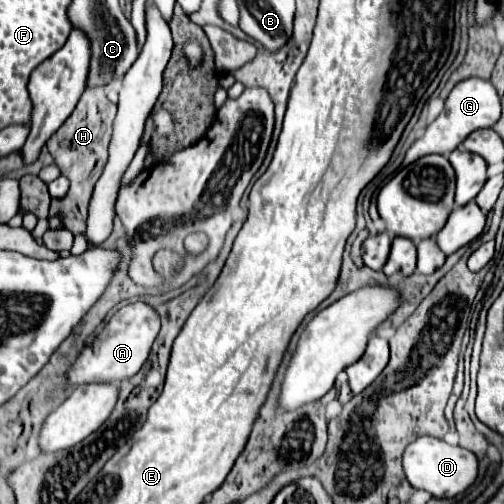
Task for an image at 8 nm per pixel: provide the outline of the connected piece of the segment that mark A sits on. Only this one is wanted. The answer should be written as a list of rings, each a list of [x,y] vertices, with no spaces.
[[[134,303],[122,307],[118,313],[110,317],[100,335],[96,335],[96,339],[90,345],[86,345],[82,353],[76,357],[74,367],[68,369],[68,387],[88,385],[88,383],[118,385],[124,379],[134,377],[148,359],[148,353],[152,349],[158,331],[160,331],[160,317],[150,305]]]

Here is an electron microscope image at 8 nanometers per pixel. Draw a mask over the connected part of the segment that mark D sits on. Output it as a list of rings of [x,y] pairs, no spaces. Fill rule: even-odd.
[[[418,437],[414,439],[404,455],[402,455],[402,467],[408,483],[414,489],[424,489],[432,493],[434,497],[454,497],[468,489],[468,485],[474,483],[478,473],[478,461],[474,453],[462,447],[452,447],[436,437]]]

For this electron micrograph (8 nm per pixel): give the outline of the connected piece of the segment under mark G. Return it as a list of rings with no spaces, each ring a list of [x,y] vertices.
[[[466,79],[462,83],[458,83],[448,99],[446,105],[440,113],[440,117],[436,117],[436,121],[432,121],[424,135],[414,141],[414,145],[408,149],[406,157],[400,168],[407,167],[410,163],[414,163],[416,159],[420,159],[422,155],[432,155],[432,153],[440,153],[440,155],[448,155],[452,153],[472,131],[476,129],[484,129],[484,127],[492,127],[496,121],[500,119],[500,97],[494,89],[494,85],[490,81],[484,79]]]

